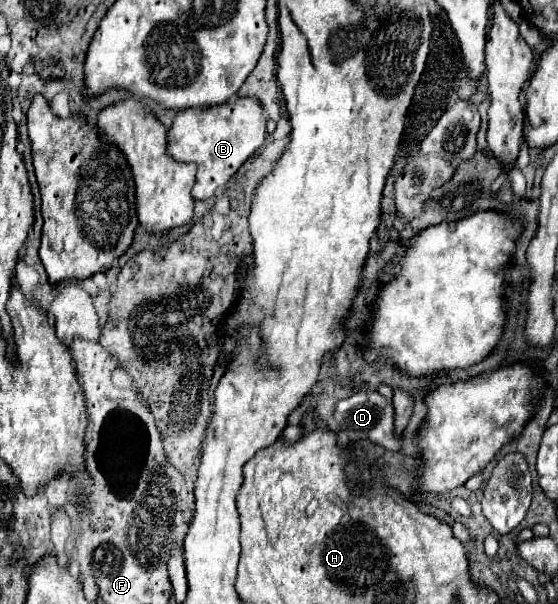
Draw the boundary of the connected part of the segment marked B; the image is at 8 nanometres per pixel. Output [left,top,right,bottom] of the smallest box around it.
[168,96,266,200]

